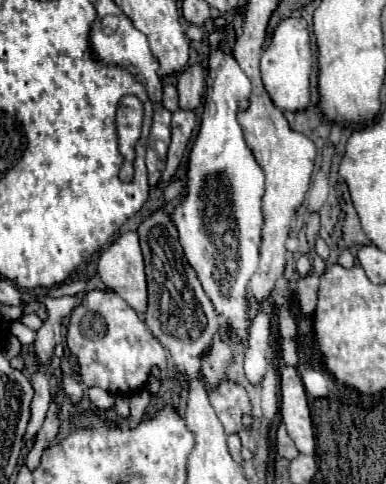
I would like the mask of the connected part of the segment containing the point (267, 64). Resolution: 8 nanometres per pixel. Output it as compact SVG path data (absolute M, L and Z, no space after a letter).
M301 16L285 18L273 32L271 46L261 56L261 76L267 94L279 110L301 112L311 104L311 68L313 52L307 32L307 22Z

